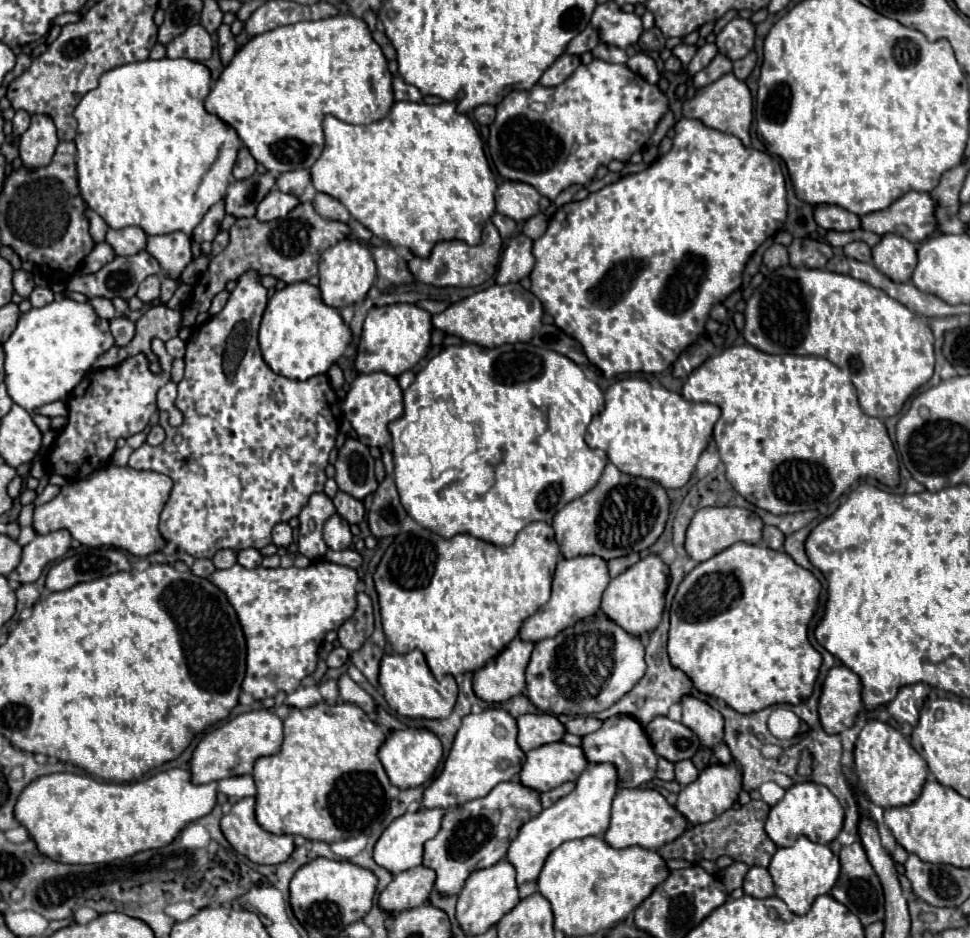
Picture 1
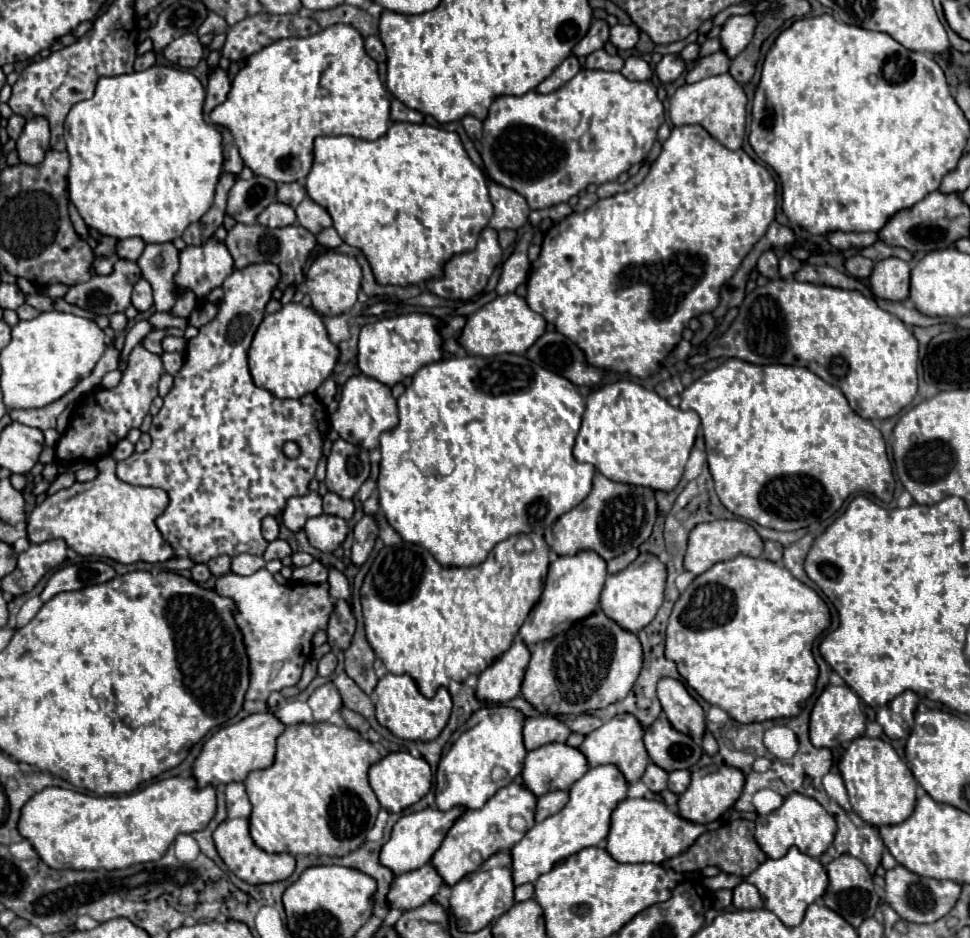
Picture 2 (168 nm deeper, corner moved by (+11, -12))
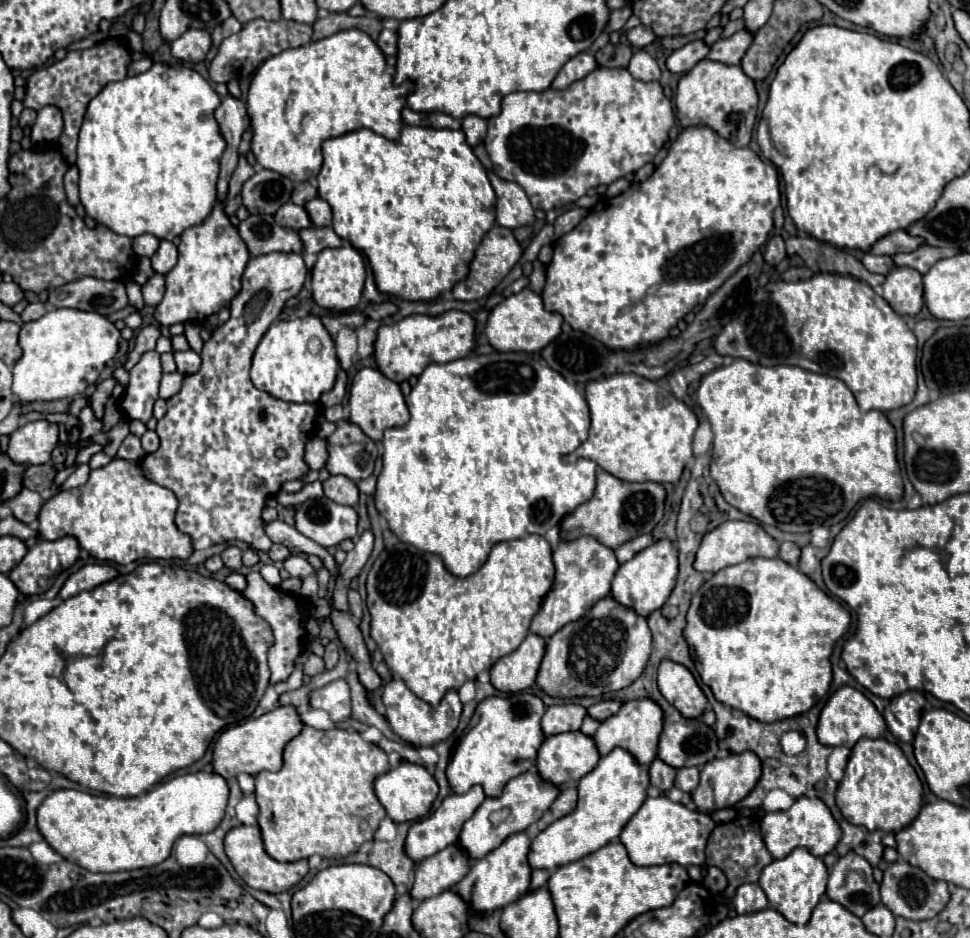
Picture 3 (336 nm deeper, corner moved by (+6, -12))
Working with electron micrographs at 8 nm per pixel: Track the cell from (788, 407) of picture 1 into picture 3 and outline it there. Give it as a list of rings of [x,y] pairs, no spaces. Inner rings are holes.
[[[737,358],[729,366],[721,366],[701,378],[701,384],[697,388],[697,404],[705,412],[711,430],[713,432],[713,453],[711,460],[711,478],[717,482],[717,486],[723,494],[723,498],[737,510],[749,514],[751,518],[759,520],[761,524],[771,524],[783,532],[811,532],[817,526],[833,526],[843,522],[851,510],[857,506],[857,502],[863,498],[881,498],[889,502],[897,502],[903,496],[903,480],[901,470],[897,464],[897,452],[895,452],[895,430],[885,418],[883,412],[871,410],[861,414],[851,390],[837,378],[815,374],[809,370],[803,370],[799,366],[759,366],[749,360]]]

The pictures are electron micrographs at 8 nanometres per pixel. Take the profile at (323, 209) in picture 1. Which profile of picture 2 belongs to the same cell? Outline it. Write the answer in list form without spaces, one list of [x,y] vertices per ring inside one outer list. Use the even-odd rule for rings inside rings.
[[[304,198],[304,202],[300,202],[300,206],[296,208],[296,214],[298,214],[298,224],[310,230],[312,234],[318,234],[320,230],[332,226],[330,214],[310,198]]]

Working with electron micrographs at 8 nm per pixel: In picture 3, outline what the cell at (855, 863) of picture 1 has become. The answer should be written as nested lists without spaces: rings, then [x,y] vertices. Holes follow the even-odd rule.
[[[849,852],[849,854],[841,856],[837,860],[837,864],[833,866],[833,870],[831,870],[829,884],[827,884],[827,898],[841,904],[843,908],[847,908],[851,914],[855,914],[859,918],[867,910],[879,906],[881,904],[881,894],[879,894],[879,884],[873,878],[871,864],[865,858],[861,858],[859,854],[855,854],[855,852]]]

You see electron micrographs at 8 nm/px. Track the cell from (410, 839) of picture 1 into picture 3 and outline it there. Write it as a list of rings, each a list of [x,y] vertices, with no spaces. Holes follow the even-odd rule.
[[[473,786],[467,794],[449,794],[441,806],[431,812],[429,816],[421,818],[421,820],[415,820],[411,826],[409,826],[409,832],[407,832],[407,838],[405,838],[405,854],[415,862],[419,864],[421,860],[437,854],[439,850],[443,850],[445,846],[451,846],[457,842],[457,836],[459,836],[459,830],[463,826],[465,820],[469,820],[473,816],[473,812],[481,806],[481,802],[485,800],[485,794],[481,790],[481,786]]]

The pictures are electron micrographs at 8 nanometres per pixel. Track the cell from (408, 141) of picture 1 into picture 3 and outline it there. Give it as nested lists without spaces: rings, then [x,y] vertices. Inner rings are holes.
[[[403,126],[399,140],[387,140],[379,134],[375,134],[373,130],[361,128],[355,132],[347,132],[343,136],[337,138],[329,138],[323,142],[323,168],[317,176],[317,192],[319,198],[323,198],[331,210],[333,210],[333,230],[337,236],[341,236],[343,240],[349,240],[357,250],[365,252],[371,268],[373,268],[373,276],[375,276],[375,284],[381,292],[385,294],[393,294],[405,300],[435,300],[441,292],[451,290],[455,286],[455,282],[459,282],[461,278],[467,276],[467,264],[471,262],[481,238],[485,236],[485,232],[495,224],[495,190],[487,178],[487,172],[483,168],[483,164],[477,160],[471,146],[465,140],[465,134],[461,130],[437,130],[437,128],[425,128],[425,126]]]

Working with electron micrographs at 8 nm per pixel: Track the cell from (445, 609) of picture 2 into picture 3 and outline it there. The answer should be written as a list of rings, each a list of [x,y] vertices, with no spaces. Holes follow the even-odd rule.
[[[539,534],[521,540],[499,542],[487,562],[471,576],[453,576],[437,554],[423,552],[411,544],[397,542],[393,550],[383,550],[367,576],[367,608],[371,614],[371,638],[377,642],[385,664],[425,702],[437,704],[447,690],[457,690],[479,672],[489,670],[499,658],[517,650],[529,632],[531,618],[539,610],[543,596],[553,584],[551,546]]]

